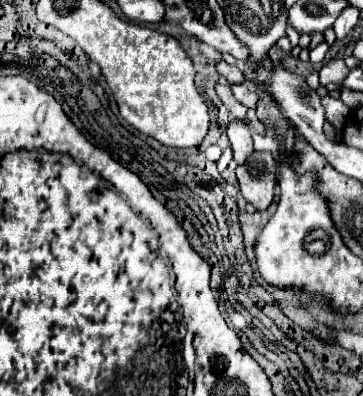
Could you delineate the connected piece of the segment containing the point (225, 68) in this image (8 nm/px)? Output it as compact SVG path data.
M218 62L218 72L224 76L230 84L242 84L244 82L244 72L238 66L228 66L226 62Z

